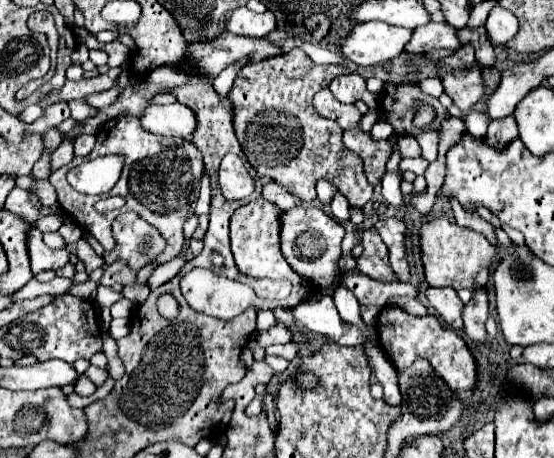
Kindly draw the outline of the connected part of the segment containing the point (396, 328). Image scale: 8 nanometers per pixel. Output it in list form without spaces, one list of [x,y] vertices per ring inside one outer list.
[[[384,307],[378,317],[378,333],[380,333],[380,345],[390,355],[392,363],[398,369],[406,369],[416,361],[416,357],[428,359],[436,373],[444,377],[444,381],[452,387],[452,391],[462,393],[468,389],[474,389],[476,383],[476,363],[464,343],[462,337],[458,337],[454,331],[446,331],[440,327],[438,319],[424,319],[408,315],[402,309],[388,309]]]

